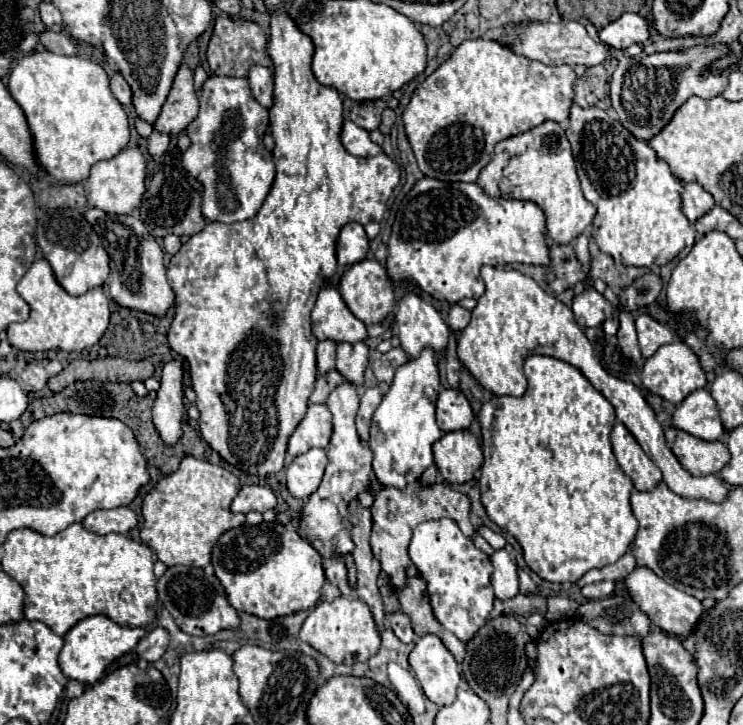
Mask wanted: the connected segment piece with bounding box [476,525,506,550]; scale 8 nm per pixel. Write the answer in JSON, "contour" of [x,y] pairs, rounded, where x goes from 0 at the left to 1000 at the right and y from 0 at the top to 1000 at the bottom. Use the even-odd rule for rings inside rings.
{"contour":[[[647,724],[641,730],[642,735],[646,737],[666,759],[672,759],[680,754],[680,742],[658,730],[657,727]]]}

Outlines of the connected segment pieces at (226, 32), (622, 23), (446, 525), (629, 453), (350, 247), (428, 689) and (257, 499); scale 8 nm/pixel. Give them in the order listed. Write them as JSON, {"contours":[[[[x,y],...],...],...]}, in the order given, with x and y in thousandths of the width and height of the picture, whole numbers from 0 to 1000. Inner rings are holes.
{"contours":[[[[293,21],[288,46],[280,62],[280,73],[277,73],[280,92],[288,103],[312,103],[312,106],[318,103],[331,106],[334,92],[339,92],[339,87],[355,87],[366,92],[366,84],[358,73],[358,59],[361,59],[358,46],[342,29],[331,29],[331,26],[320,26],[310,21]]],[[[840,18],[834,26],[805,40],[805,48],[808,57],[816,62],[829,68],[843,68],[851,59],[867,59],[875,48],[875,40],[872,29],[859,18]]],[[[581,716],[565,721],[555,735],[549,760],[565,796],[573,801],[587,854],[619,884],[635,881],[635,876],[651,862],[665,832],[659,768],[646,760],[608,716]]],[[[834,581],[826,583],[821,608],[832,641],[851,661],[853,672],[859,677],[878,677],[878,672],[883,672],[883,666],[891,661],[891,652]]],[[[468,308],[460,313],[452,338],[452,357],[458,368],[471,368],[487,360],[495,349],[495,330],[485,308]]],[[[571,876],[568,881],[563,881],[549,912],[571,950],[571,959],[581,970],[595,975],[614,967],[619,920],[611,903],[592,884],[592,879]]],[[[331,669],[312,691],[312,705],[318,708],[336,708],[336,705],[355,708],[369,699],[371,699],[371,683],[366,674],[355,669]]]]}

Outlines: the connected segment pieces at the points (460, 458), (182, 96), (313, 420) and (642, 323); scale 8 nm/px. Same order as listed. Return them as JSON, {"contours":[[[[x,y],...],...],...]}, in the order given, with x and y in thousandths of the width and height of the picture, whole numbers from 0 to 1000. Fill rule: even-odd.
{"contours":[[[[633,594],[598,597],[581,617],[584,641],[603,666],[627,666],[638,661],[651,639],[643,606]]],[[[245,87],[234,106],[229,131],[218,148],[218,156],[213,159],[213,164],[207,170],[207,178],[237,189],[240,183],[245,183],[253,175],[253,170],[264,159],[266,159],[266,134],[264,134],[264,123],[261,123],[258,95],[250,87]]],[[[417,556],[409,578],[401,583],[401,589],[396,592],[396,597],[388,608],[388,628],[401,630],[401,628],[417,622],[420,617],[436,619],[444,611],[444,600],[447,600],[444,564],[436,556],[433,559]]],[[[864,432],[856,437],[856,457],[859,457],[859,473],[861,473],[867,495],[880,490],[886,479],[907,470],[902,451],[878,440],[872,432]]]]}

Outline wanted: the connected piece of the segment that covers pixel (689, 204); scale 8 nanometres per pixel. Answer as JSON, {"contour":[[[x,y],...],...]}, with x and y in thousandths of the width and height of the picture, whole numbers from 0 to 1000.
{"contour":[[[921,252],[918,291],[931,308],[958,286],[961,286],[961,272],[953,263],[948,263],[942,252]]]}

